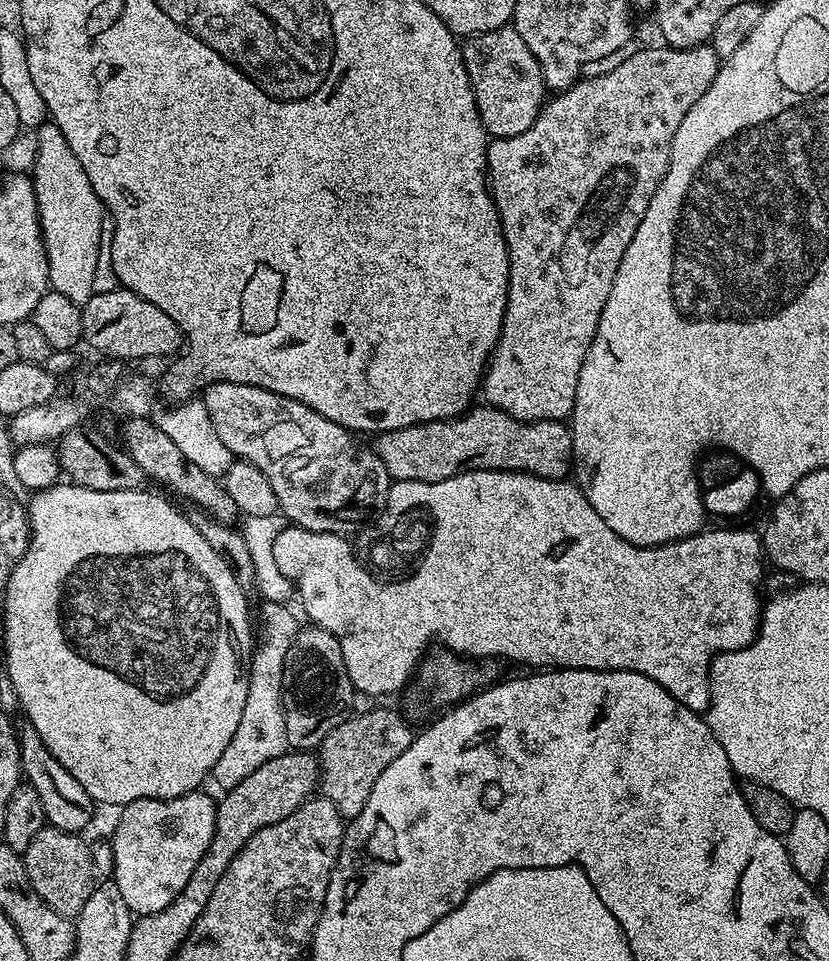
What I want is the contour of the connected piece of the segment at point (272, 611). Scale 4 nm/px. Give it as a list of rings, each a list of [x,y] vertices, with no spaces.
[[[265,603],[264,613],[260,620],[264,623],[264,640],[257,639],[252,650],[252,665],[248,667],[248,689],[246,690],[246,706],[242,709],[242,718],[238,722],[238,730],[234,730],[234,738],[230,738],[230,746],[222,750],[222,758],[212,767],[211,779],[216,780],[220,790],[238,786],[263,766],[270,758],[278,758],[289,751],[286,738],[286,718],[282,706],[284,693],[284,667],[286,654],[292,645],[292,639],[298,631],[296,616],[287,603]]]

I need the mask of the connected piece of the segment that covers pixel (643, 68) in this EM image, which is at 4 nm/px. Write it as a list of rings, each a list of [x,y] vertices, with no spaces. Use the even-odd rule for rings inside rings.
[[[711,43],[699,44],[693,48],[659,47],[637,47],[636,53],[626,58],[626,62],[622,62],[622,66],[618,66],[614,71],[601,76],[585,75],[567,91],[553,95],[540,109],[538,118],[532,123],[530,130],[522,130],[522,134],[513,136],[497,136],[488,145],[488,183],[492,200],[496,203],[496,213],[500,215],[500,225],[504,231],[508,251],[508,301],[500,341],[492,351],[492,358],[488,361],[482,381],[482,396],[488,399],[485,401],[491,407],[519,420],[567,421],[571,417],[574,398],[578,394],[578,376],[582,374],[582,362],[586,362],[586,354],[596,337],[602,310],[606,310],[606,298],[610,298],[610,286],[614,286],[618,262],[622,262],[622,254],[626,254],[626,246],[630,246],[630,238],[634,238],[634,230],[638,230],[638,222],[642,222],[646,206],[650,206],[650,198],[654,198],[654,190],[658,190],[666,174],[674,134],[678,134],[682,118],[686,118],[694,102],[698,102],[698,98],[702,98],[702,94],[710,90],[722,63],[719,54],[712,49]]]

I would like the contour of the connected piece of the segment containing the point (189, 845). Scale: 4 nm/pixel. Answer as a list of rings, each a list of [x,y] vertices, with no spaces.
[[[204,790],[174,799],[136,799],[123,805],[112,836],[112,879],[133,915],[160,913],[185,888],[210,846],[216,806],[217,801]]]

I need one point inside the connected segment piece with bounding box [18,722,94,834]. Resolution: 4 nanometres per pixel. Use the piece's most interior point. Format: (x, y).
(66, 806)

